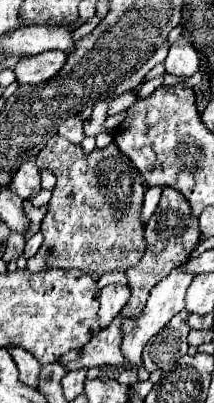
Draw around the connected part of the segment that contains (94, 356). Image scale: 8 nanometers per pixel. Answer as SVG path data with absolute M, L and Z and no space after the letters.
M118 316L108 328L102 328L88 344L84 344L80 348L80 358L76 362L68 362L66 370L78 370L78 368L90 368L90 366L102 366L102 364L124 364L122 360L122 352L120 352L120 340L118 340L118 320L122 320L122 316Z

